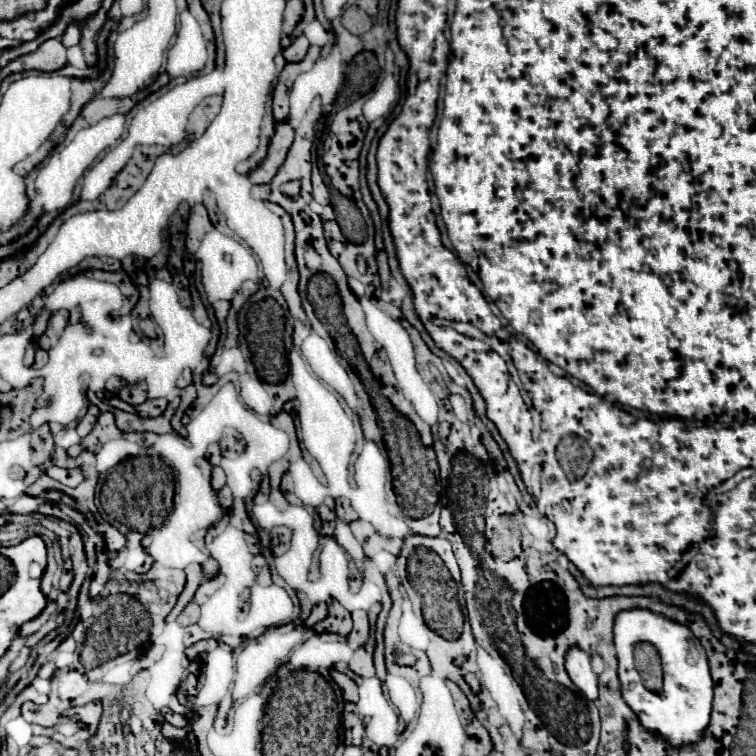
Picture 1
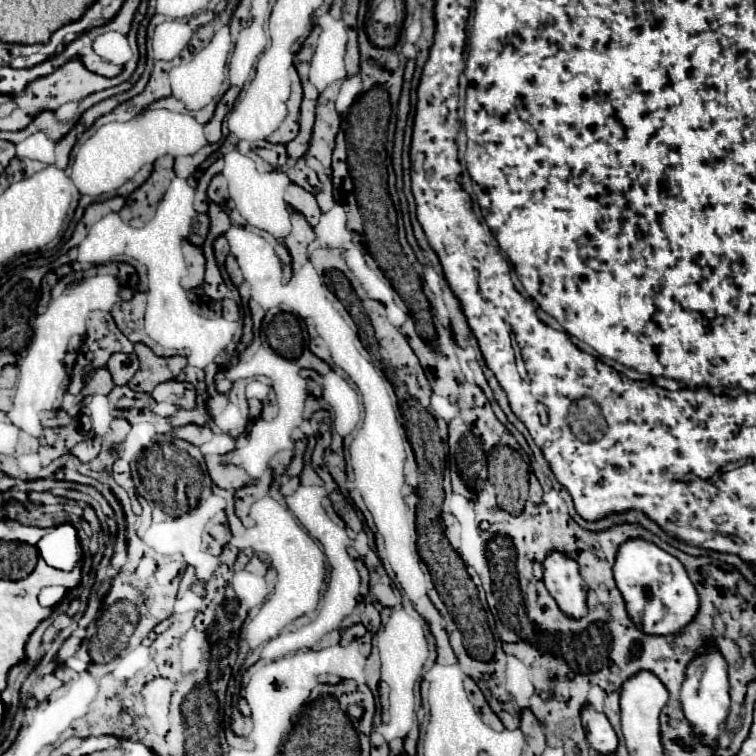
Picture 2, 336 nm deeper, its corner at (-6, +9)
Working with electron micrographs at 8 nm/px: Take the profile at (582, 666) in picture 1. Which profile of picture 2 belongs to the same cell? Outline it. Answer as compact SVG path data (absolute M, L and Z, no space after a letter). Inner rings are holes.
M550 552L544 566L544 586L556 600L562 612L570 618L586 614L586 590L580 576L580 566L576 560L568 558L564 552Z

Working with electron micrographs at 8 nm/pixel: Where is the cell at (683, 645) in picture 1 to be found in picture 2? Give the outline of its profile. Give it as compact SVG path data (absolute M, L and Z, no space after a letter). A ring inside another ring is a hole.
M630 538L618 546L614 562L614 578L618 590L626 600L626 608L634 624L650 634L678 632L682 624L694 618L698 612L698 594L690 582L682 562L644 538Z

